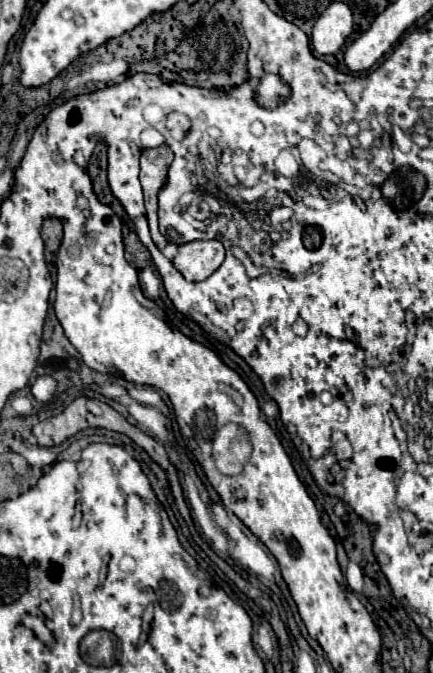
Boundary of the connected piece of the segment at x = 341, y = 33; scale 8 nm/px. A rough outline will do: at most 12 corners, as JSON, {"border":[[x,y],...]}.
{"border":[[333,2],[315,22],[311,44],[337,54],[353,30],[353,10]]}

